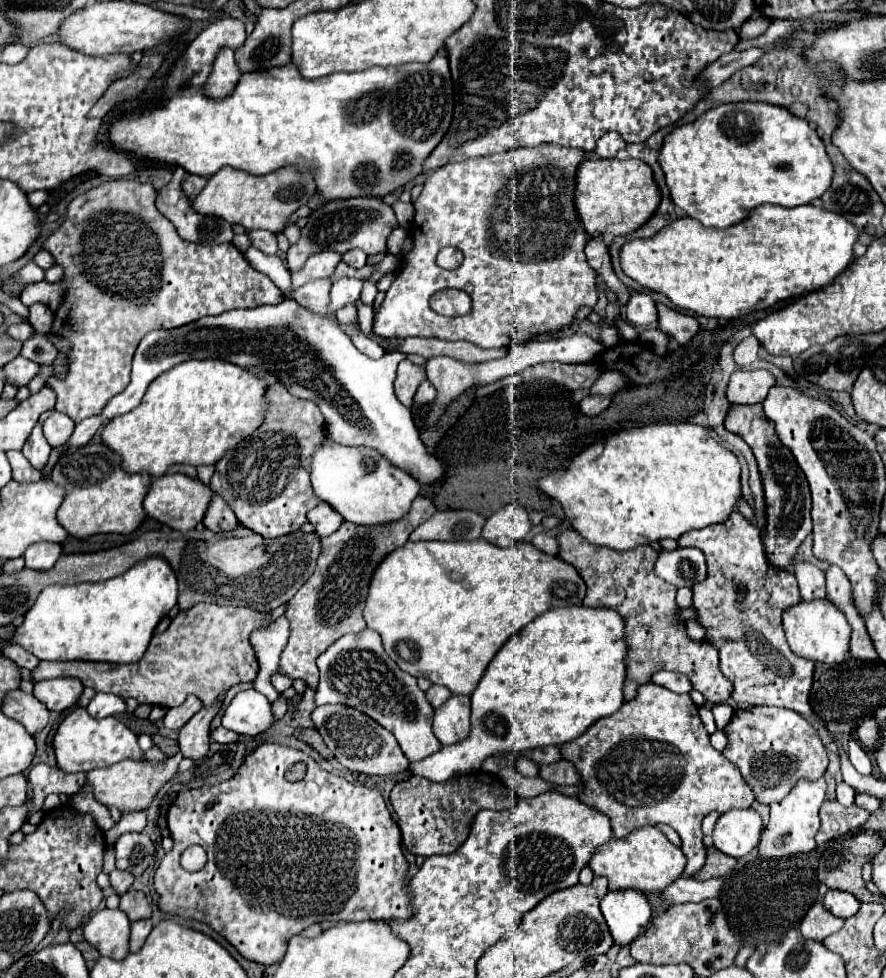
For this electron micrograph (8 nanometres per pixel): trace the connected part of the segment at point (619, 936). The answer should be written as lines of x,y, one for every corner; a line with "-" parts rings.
638,890
608,892
600,902
600,910
618,946
632,944
644,932
652,916
646,896

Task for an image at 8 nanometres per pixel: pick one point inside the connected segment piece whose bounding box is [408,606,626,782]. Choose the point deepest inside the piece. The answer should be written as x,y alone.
554,679

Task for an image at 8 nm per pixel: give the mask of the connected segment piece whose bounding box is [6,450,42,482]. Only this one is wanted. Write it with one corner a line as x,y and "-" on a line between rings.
6,452
8,454
8,460
10,460
10,466
12,466
12,478
16,482
36,482
42,478
42,474
38,470
34,470
30,466
30,462
26,462
24,454
22,452

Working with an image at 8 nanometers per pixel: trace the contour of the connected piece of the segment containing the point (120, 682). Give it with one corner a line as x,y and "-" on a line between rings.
202,602
180,612
168,630
154,636
146,654
136,664
100,664
100,662
38,662
32,682
46,678
72,676
96,692
112,692
120,698
136,698
140,704
158,704
164,708
180,706
188,694
196,694
204,706
210,706
224,690
238,682
252,682
258,674
258,660
248,642
254,628
266,626
264,614
250,608
218,606

